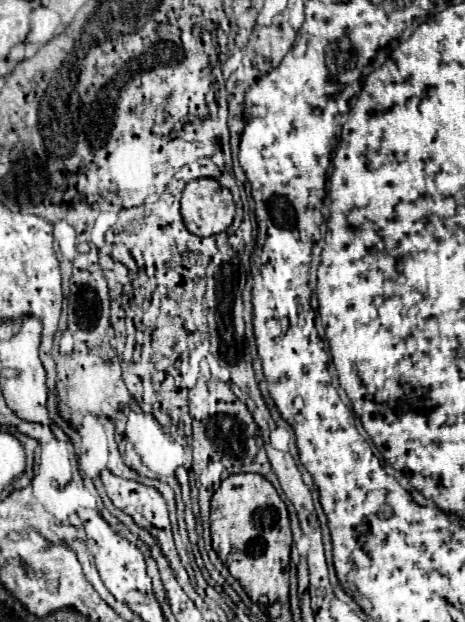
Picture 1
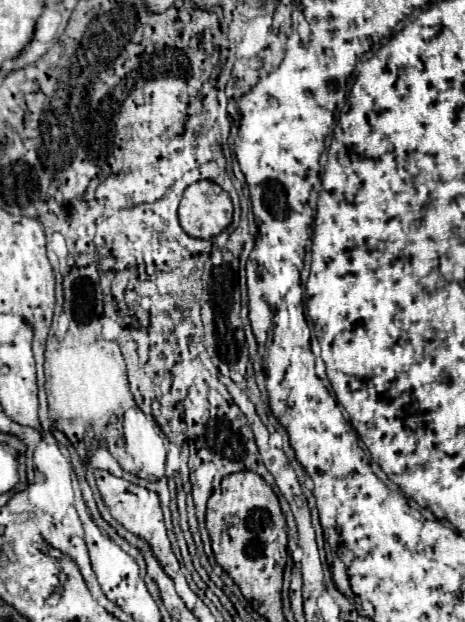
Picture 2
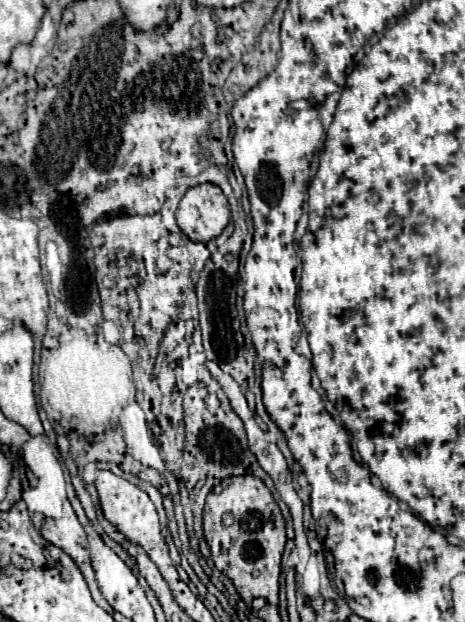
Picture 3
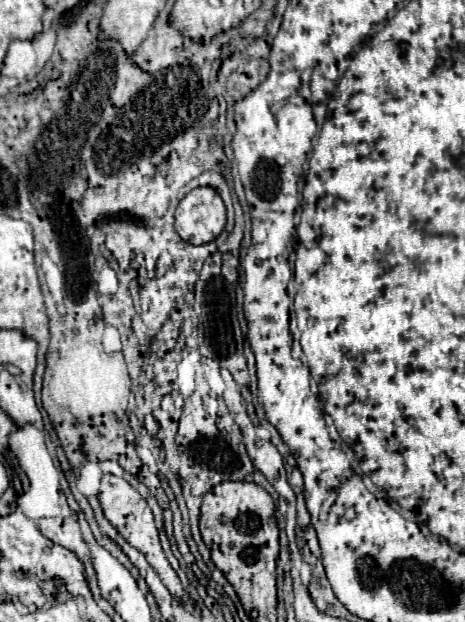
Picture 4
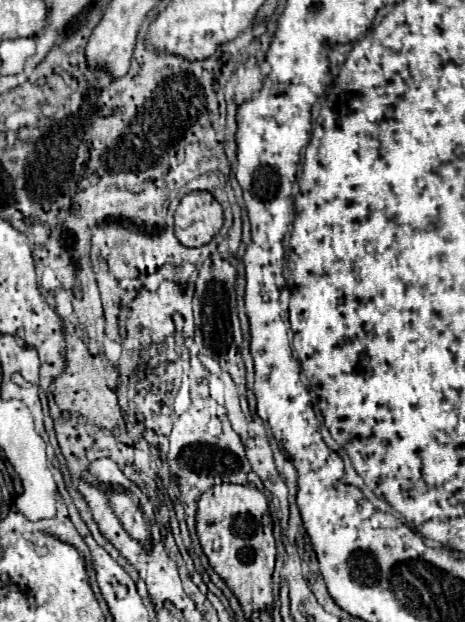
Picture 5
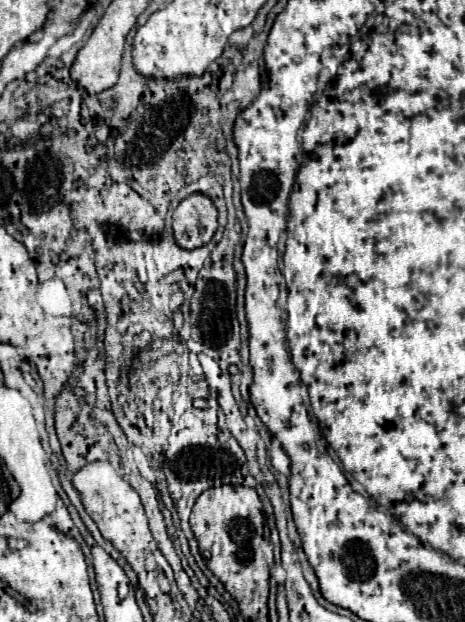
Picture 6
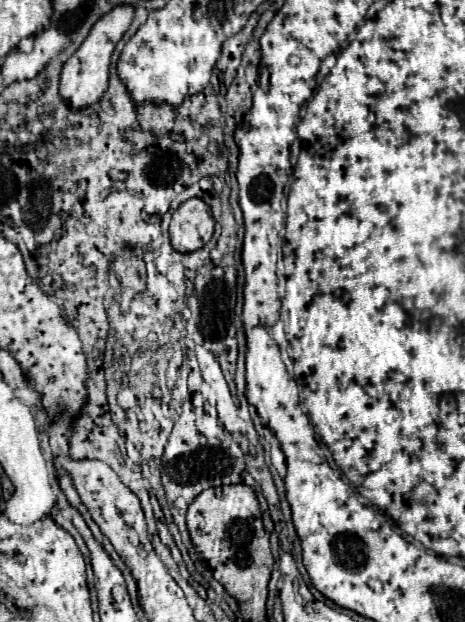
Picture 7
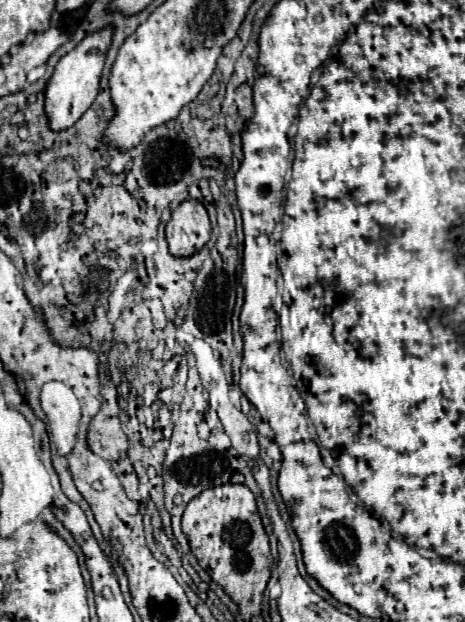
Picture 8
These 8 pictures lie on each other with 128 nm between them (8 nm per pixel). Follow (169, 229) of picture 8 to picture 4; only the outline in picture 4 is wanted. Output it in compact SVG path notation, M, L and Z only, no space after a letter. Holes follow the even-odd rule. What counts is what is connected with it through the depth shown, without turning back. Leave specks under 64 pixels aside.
M194 188L176 208L176 232L188 244L212 242L226 226L226 206L214 188Z

